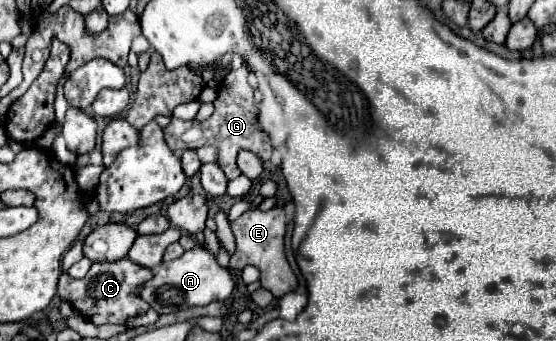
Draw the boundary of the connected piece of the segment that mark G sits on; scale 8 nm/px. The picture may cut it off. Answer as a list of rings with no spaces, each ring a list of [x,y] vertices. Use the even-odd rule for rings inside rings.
[[[243,66],[239,70],[231,70],[217,88],[215,98],[215,112],[207,120],[177,120],[173,118],[171,124],[165,128],[165,140],[171,150],[187,150],[193,148],[193,144],[207,144],[215,146],[217,152],[217,164],[227,174],[229,180],[237,178],[241,170],[237,168],[237,154],[239,150],[273,150],[271,140],[265,136],[265,132],[257,126],[257,104],[255,104],[255,88],[247,82],[249,68]],[[251,144],[251,146],[249,146]],[[253,144],[259,144],[253,148]]]

